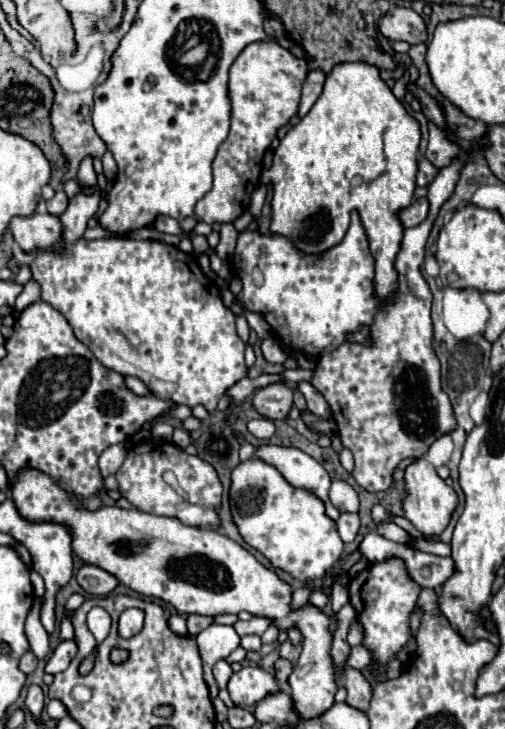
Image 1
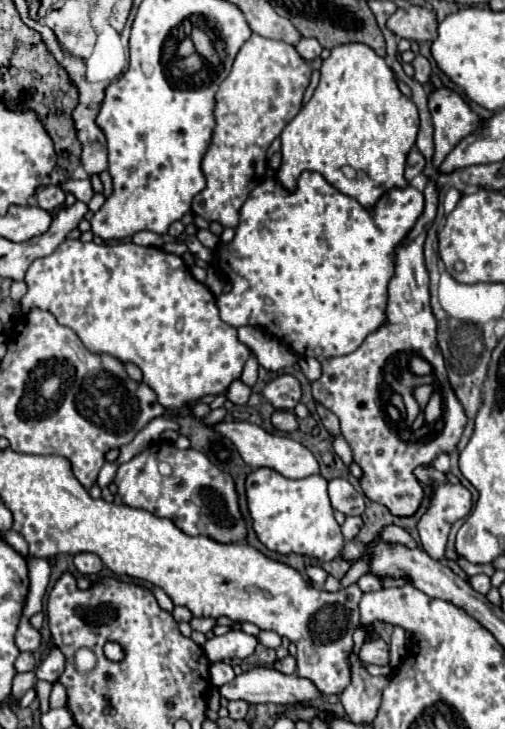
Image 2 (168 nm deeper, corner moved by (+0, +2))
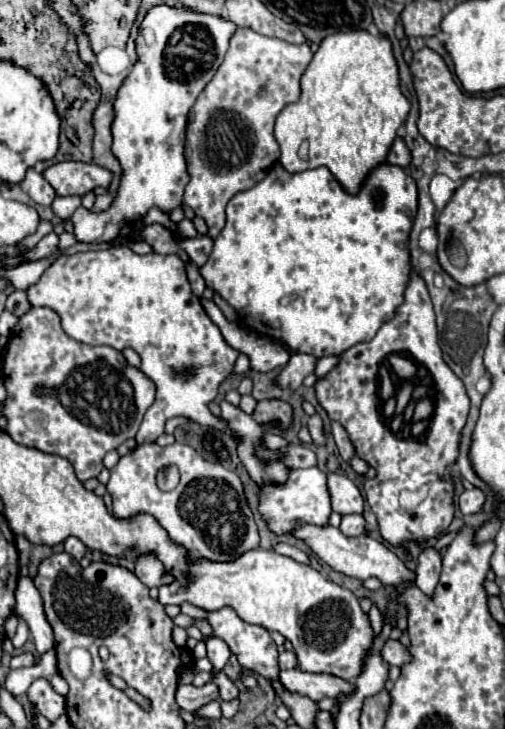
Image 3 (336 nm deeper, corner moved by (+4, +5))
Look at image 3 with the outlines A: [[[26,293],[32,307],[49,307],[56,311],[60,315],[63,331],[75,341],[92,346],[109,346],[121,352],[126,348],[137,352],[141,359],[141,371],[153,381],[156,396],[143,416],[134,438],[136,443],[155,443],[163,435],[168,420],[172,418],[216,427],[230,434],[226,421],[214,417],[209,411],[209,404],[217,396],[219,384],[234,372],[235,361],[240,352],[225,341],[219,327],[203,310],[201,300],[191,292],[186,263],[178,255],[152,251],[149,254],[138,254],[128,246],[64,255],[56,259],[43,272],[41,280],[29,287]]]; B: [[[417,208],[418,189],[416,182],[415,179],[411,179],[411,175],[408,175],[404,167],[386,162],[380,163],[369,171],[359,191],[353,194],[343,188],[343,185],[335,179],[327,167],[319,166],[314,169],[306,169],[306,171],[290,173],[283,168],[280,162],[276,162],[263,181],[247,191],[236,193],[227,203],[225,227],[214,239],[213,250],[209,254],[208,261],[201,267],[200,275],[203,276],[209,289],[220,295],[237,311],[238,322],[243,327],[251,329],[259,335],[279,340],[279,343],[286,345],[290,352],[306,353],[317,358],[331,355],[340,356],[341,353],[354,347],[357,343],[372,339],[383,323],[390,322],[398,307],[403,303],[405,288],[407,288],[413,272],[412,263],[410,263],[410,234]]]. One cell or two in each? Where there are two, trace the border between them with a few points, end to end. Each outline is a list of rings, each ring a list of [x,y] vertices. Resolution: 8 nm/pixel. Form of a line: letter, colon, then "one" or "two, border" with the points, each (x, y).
A: one
B: one

